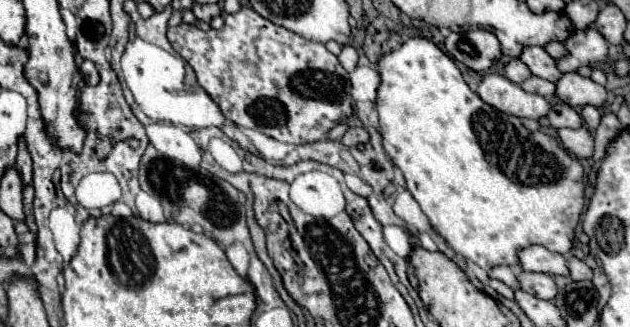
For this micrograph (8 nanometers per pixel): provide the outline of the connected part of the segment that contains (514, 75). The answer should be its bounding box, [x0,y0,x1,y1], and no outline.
[504,58,532,84]

